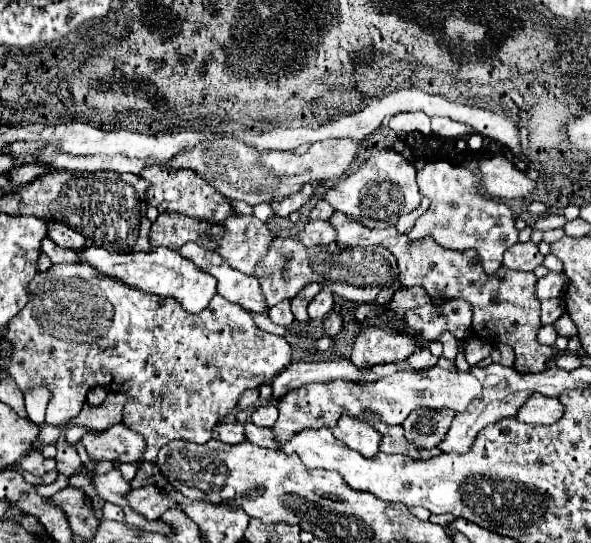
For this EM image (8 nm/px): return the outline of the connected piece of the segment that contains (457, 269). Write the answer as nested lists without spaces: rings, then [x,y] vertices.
[[[334,212],[330,224],[334,224],[338,232],[336,240],[340,244],[388,248],[396,256],[398,280],[402,286],[422,286],[426,288],[430,298],[444,294],[446,298],[462,298],[470,302],[474,308],[474,334],[486,338],[490,344],[502,342],[512,346],[516,352],[516,368],[526,368],[532,374],[546,370],[546,360],[554,354],[554,350],[552,346],[540,344],[536,338],[542,322],[540,300],[536,298],[538,278],[534,276],[534,272],[516,272],[500,266],[500,270],[496,270],[496,276],[488,276],[484,268],[480,268],[480,258],[472,250],[446,250],[428,236],[424,240],[408,240],[408,236],[400,234],[396,226],[388,226],[384,230],[366,228],[362,224],[356,224],[342,212]]]

